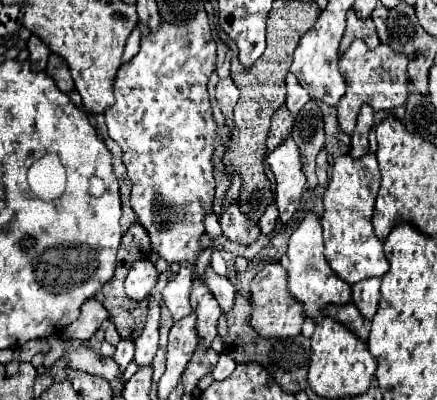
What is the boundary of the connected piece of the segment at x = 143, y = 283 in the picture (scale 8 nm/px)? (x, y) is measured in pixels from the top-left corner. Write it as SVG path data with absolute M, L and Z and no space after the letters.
M140 258L132 264L130 274L126 278L126 294L132 300L144 300L144 298L148 298L150 290L156 286L156 282L158 282L156 266L150 260Z

